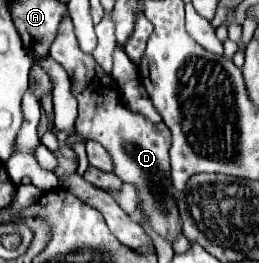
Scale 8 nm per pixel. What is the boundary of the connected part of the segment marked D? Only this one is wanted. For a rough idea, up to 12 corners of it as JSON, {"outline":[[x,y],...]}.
{"outline":[[75,41],[49,53],[71,77],[77,133],[99,141],[139,211],[173,241],[167,125],[131,113],[117,83]]}

